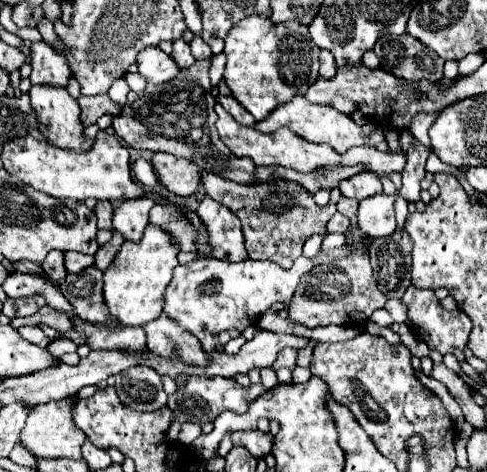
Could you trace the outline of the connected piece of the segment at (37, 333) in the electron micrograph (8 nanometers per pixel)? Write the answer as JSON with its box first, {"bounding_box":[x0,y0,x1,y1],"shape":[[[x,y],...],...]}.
{"bounding_box":[19,327,53,347],"shape":[[[19,327],[19,335],[23,339],[27,339],[29,343],[35,343],[39,347],[47,347],[49,343],[53,343],[53,337],[47,337],[41,327]]]}

